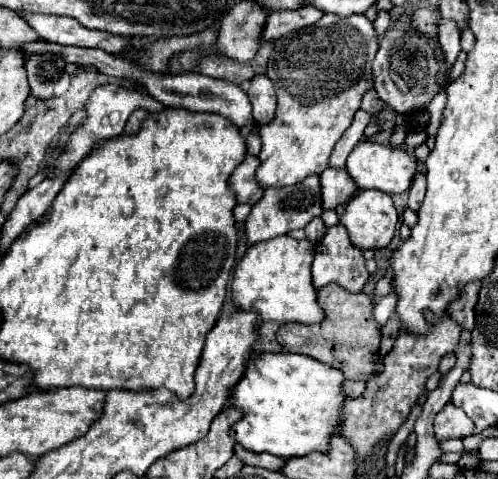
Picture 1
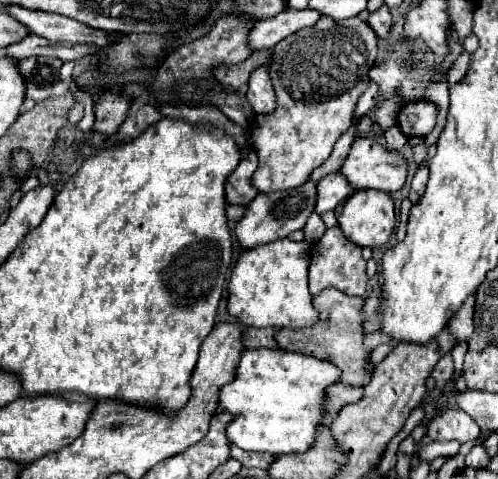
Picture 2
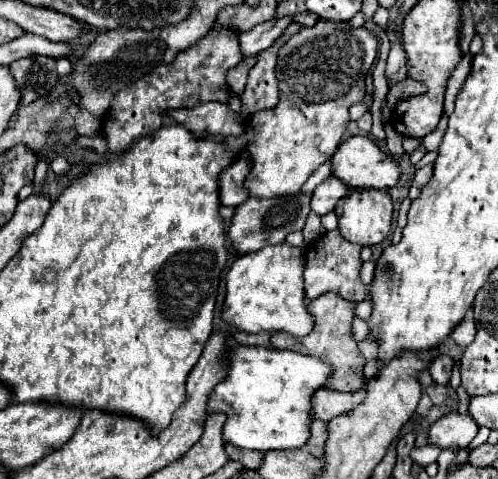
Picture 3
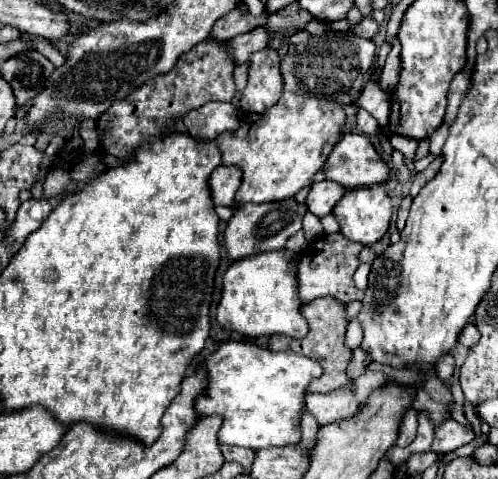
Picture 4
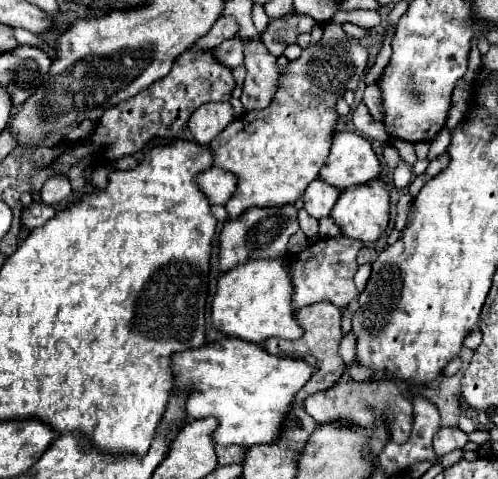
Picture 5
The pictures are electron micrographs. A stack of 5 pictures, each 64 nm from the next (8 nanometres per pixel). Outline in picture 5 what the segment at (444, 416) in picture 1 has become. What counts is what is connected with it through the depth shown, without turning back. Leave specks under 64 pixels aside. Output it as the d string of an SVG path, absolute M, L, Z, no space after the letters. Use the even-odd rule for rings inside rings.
M440 428L434 436L434 452L438 458L450 454L456 448L464 448L468 436L460 428Z

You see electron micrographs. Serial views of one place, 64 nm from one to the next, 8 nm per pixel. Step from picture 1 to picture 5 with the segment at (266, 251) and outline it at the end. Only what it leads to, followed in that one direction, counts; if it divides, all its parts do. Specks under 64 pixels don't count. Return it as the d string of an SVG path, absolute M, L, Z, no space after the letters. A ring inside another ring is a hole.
M288 256L278 260L250 260L232 272L226 272L216 286L212 300L212 326L228 336L260 344L268 338L298 340L302 328L296 324L290 306L290 284L288 284Z

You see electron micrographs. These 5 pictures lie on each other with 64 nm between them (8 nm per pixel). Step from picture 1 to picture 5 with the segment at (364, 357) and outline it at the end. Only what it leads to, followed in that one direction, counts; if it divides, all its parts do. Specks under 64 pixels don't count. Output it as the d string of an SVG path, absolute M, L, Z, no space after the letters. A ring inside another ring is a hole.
M316 304L312 308L302 308L300 312L296 312L296 320L300 324L300 328L304 330L300 340L288 342L288 340L268 340L264 344L264 350L268 354L276 354L276 356L286 356L286 358L298 358L298 360L306 360L312 368L314 374L312 378L306 382L306 386L294 396L292 404L304 404L304 400L320 390L328 390L334 386L334 382L342 376L342 368L344 362L338 356L338 344L342 340L342 330L340 330L340 308L336 308L334 304Z

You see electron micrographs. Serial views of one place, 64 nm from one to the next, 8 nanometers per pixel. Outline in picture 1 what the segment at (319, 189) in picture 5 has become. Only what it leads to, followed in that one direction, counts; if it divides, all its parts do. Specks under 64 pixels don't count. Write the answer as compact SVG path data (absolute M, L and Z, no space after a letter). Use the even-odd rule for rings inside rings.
M326 168L320 174L320 184L322 184L322 210L332 210L340 204L346 204L358 190L344 168L342 170Z

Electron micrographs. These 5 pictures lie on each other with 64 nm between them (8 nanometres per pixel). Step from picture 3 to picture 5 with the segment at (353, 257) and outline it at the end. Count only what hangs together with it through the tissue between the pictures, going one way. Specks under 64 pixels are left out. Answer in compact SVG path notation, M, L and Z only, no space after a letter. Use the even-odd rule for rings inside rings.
M338 236L320 240L314 246L296 254L296 258L288 264L288 274L292 280L292 308L300 310L324 300L330 300L334 306L344 308L352 300L356 300L360 296L354 284L354 274L358 270L356 254L362 246L364 244L360 240Z

